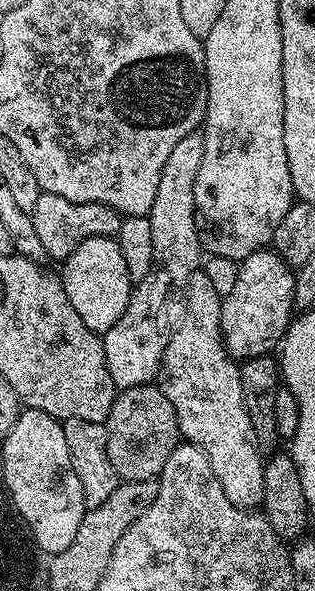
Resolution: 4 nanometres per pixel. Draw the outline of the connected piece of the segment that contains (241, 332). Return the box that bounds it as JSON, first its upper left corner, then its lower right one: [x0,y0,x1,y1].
[221,249,297,361]

